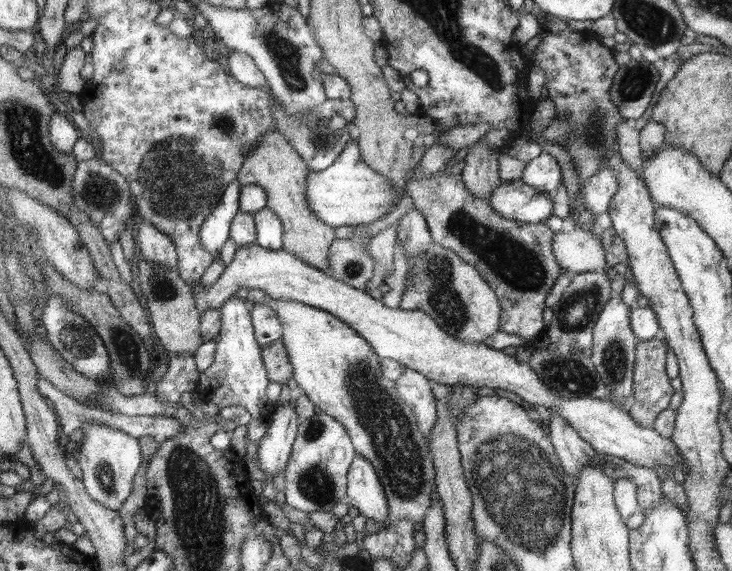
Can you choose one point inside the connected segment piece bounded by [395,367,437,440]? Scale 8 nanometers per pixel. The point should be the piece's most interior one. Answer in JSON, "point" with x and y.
{"point":[416,389]}

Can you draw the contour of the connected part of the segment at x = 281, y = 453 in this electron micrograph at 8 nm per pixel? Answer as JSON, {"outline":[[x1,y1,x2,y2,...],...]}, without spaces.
{"outline":[[290,401,280,405,270,419,267,433,256,442,256,454,262,473,273,478,279,470,287,468,300,422,295,404]]}

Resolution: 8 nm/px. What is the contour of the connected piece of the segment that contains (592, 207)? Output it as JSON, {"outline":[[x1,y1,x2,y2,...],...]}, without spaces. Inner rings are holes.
{"outline":[[602,166,590,179,586,179,582,187,584,193,584,209,592,215,607,212,618,186,615,172,607,166]]}

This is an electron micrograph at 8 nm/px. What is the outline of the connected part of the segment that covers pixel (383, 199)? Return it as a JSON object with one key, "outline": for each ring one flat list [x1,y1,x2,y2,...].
{"outline":[[355,133,340,156,328,168,320,172,312,170,307,177,306,202,309,202,310,210,334,229,340,226,370,225,392,212,396,208,394,205,400,200,400,192,394,190,393,184,367,165,361,157]]}

